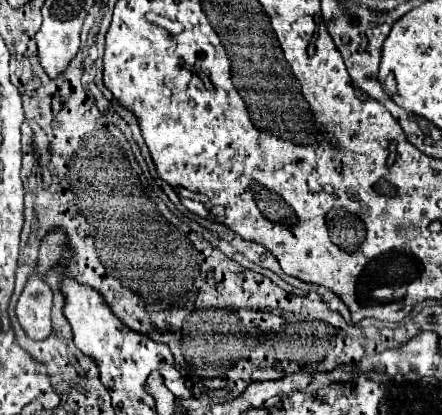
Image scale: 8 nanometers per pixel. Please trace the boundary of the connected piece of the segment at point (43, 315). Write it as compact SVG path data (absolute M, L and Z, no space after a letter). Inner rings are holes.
M30 276L16 304L18 322L28 338L44 340L52 334L50 306L52 306L52 290L40 276Z

